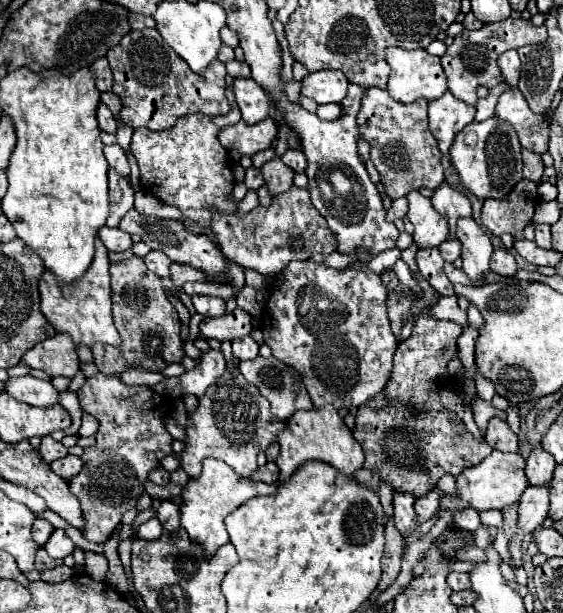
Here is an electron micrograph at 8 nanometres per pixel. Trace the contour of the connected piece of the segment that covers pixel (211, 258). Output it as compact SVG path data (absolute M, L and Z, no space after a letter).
M135 208L129 210L121 224L121 230L125 230L127 234L139 234L141 242L149 244L151 250L161 250L163 254L167 254L173 262L179 264L189 264L193 268L199 268L203 272L207 272L209 276L223 276L227 274L227 264L225 258L221 254L221 250L207 238L207 236L193 236L193 232L185 232L185 226L177 220L165 220L165 218L155 218L155 216L143 216L139 214Z

